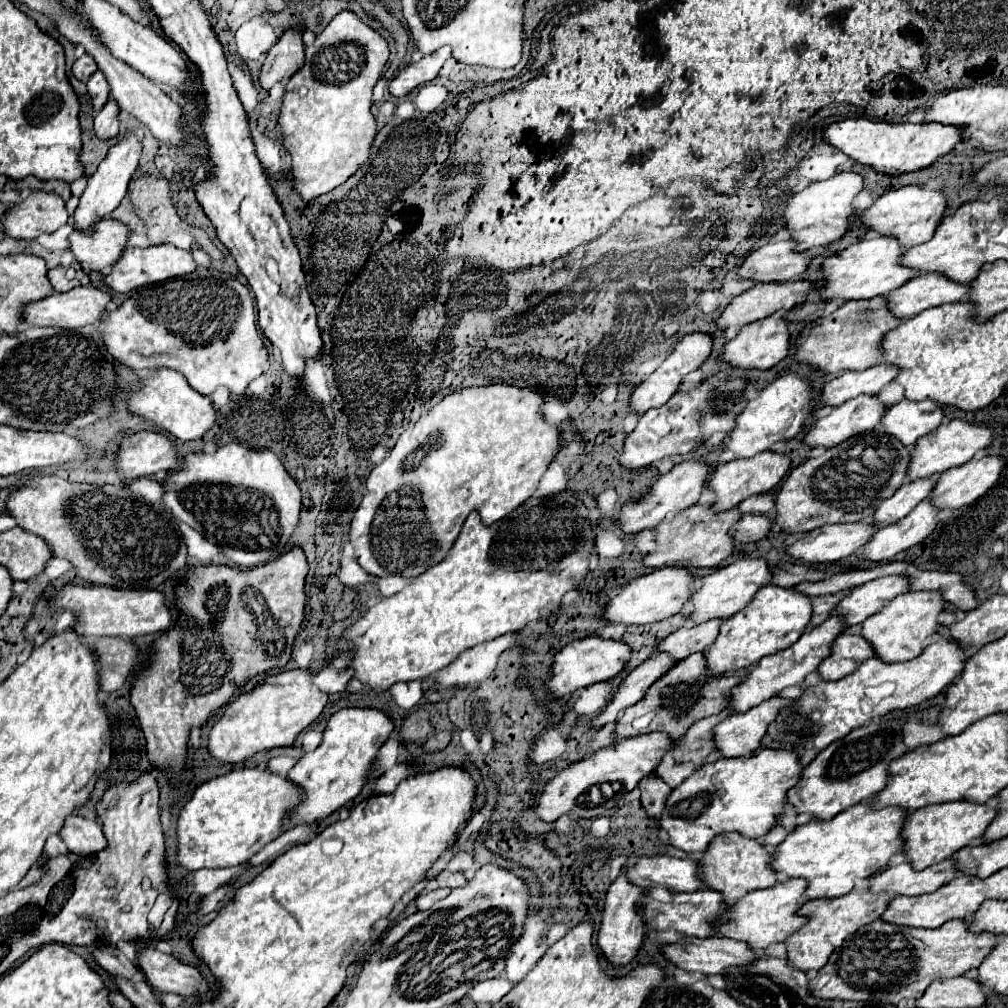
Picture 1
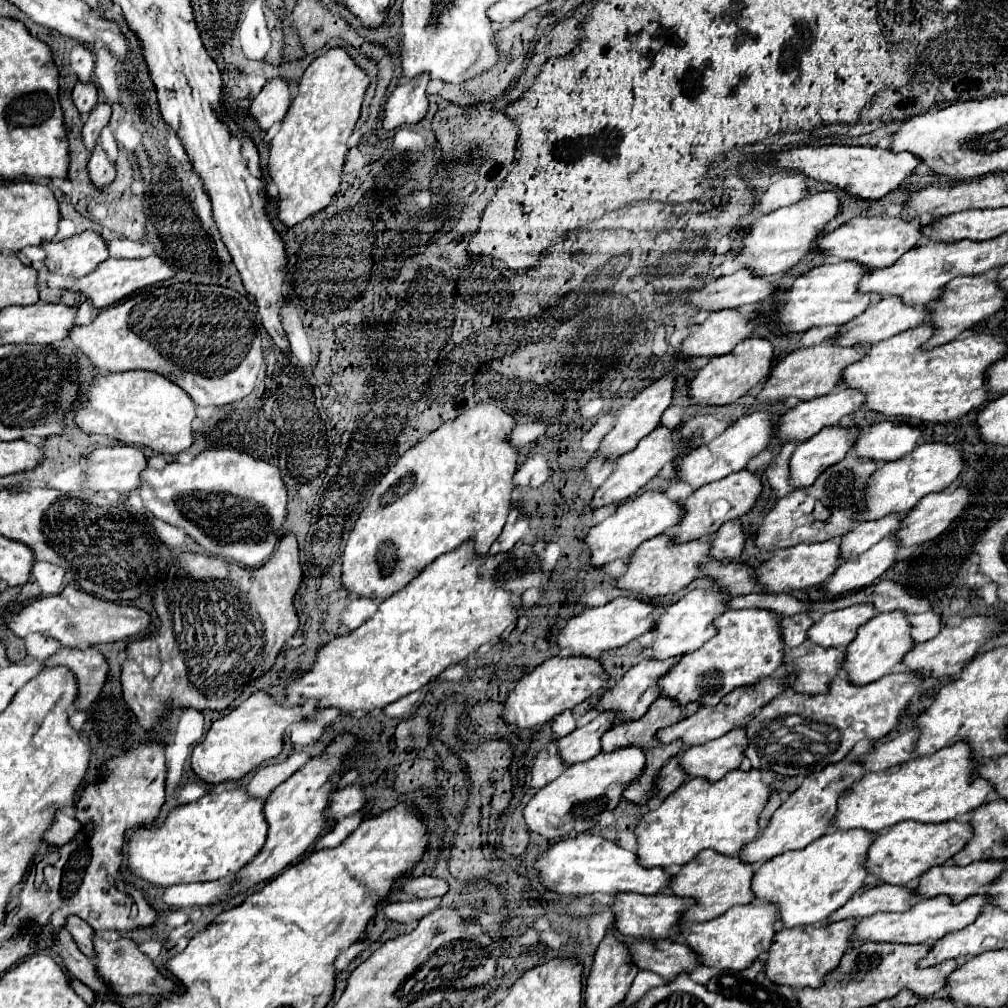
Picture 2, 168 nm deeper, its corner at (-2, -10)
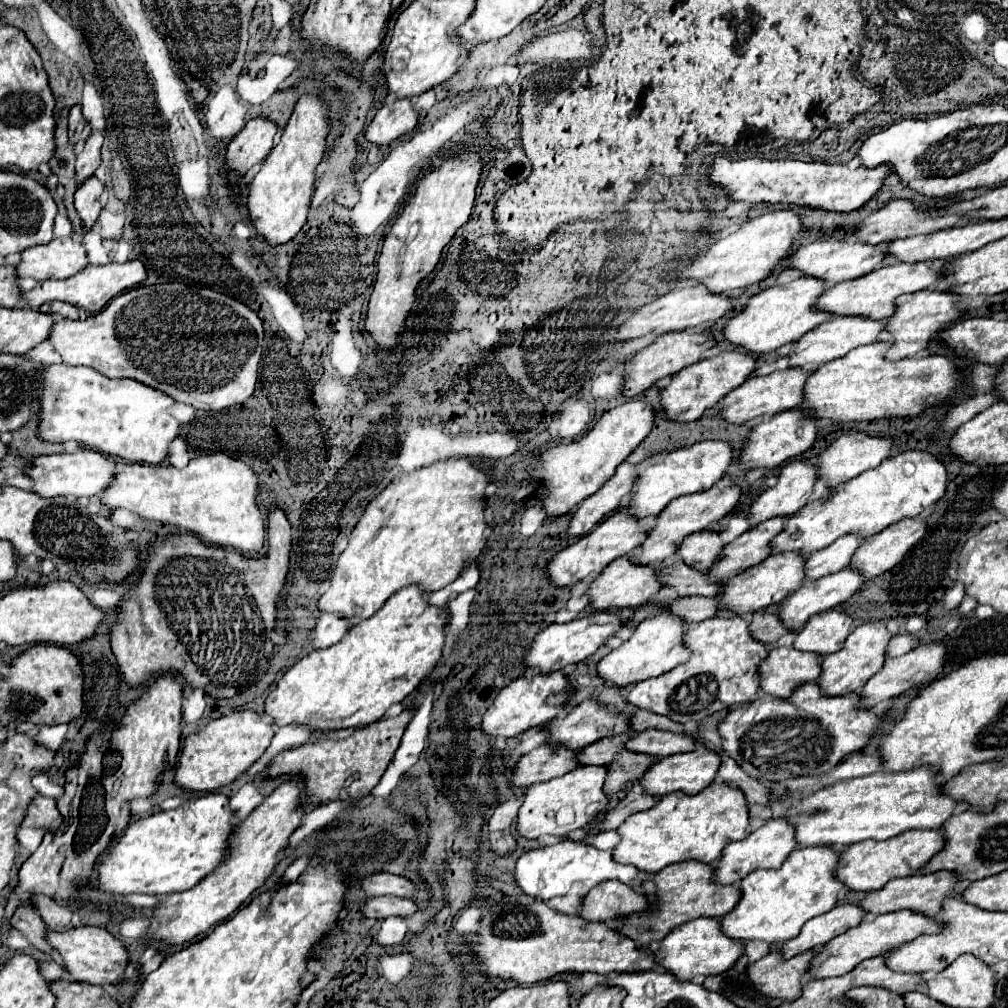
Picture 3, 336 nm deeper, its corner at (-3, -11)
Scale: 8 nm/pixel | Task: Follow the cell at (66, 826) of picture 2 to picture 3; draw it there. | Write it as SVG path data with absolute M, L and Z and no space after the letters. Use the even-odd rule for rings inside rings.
M35 796L33 802L27 806L25 818L23 818L23 826L35 826L35 828L57 828L63 822L61 814L57 812L55 800L53 798L45 798L45 796Z

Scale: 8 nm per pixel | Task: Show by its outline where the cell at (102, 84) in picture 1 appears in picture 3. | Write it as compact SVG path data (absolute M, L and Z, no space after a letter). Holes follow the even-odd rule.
M97 130L93 132L81 154L77 154L77 164L75 164L75 174L77 174L77 186L81 186L87 178L91 178L95 174L95 170L101 164L101 144L103 144L103 132Z

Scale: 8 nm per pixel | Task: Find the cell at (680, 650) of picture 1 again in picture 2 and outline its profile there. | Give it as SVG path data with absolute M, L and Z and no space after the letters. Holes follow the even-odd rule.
M680 657L642 659L624 675L620 683L602 695L598 711L616 709L620 713L618 721L638 719L660 695L656 693L656 677L664 677L664 673L668 673L676 661L680 661Z

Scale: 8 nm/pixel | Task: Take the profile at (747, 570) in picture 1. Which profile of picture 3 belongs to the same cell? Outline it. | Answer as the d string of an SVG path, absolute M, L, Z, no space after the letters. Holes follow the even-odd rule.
M661 612L655 618L641 622L627 642L623 642L617 650L609 652L597 664L597 676L601 680L605 680L609 686L627 688L641 680L657 678L669 670L673 670L673 666L679 666L681 662L685 662L689 658L689 650L683 646L683 634L685 634L683 626L685 626L685 622L681 618L667 614L667 612Z

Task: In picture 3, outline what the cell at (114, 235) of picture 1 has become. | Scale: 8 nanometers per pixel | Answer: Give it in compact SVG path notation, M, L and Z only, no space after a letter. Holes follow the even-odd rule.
M67 236L67 238L53 238L49 244L23 250L21 262L15 266L15 270L17 270L19 278L31 276L35 280L51 280L51 278L63 280L63 278L69 278L69 276L81 272L87 264L89 264L89 260L87 260L87 254L85 254L81 240L73 240L71 236Z

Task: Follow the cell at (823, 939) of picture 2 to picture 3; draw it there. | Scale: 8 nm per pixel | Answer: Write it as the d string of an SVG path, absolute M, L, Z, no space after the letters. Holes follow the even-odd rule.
M773 950L769 956L757 960L747 968L747 978L753 982L753 988L769 998L793 1000L801 996L801 982L813 952L799 954L797 958L783 960L779 950Z

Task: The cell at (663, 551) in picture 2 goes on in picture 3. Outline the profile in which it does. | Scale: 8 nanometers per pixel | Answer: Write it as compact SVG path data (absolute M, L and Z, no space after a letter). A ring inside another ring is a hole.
M627 556L617 558L611 562L587 588L589 606L593 610L609 610L609 608L637 608L643 602L647 602L657 590L659 590L657 570L653 566L637 566Z

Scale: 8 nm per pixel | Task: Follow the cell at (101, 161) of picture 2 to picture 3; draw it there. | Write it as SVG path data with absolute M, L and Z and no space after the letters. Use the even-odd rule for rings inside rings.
M97 176L85 180L79 190L75 192L75 210L81 218L83 224L83 232L87 232L95 222L97 216L101 212L101 194L103 194L105 186L99 182Z

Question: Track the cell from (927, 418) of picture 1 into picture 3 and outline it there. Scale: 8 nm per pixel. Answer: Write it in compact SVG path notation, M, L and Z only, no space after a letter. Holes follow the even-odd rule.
M847 432L841 438L837 438L835 442L831 442L819 456L817 456L817 480L825 486L825 488L835 488L851 478L855 478L857 474L879 466L879 462L883 458L889 458L893 448L893 440L889 438L871 438L867 434L859 434L859 432Z

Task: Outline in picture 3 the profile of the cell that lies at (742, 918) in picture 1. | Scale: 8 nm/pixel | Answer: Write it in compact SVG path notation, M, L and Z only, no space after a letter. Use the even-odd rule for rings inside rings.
M697 918L673 928L657 946L655 962L669 970L679 980L693 980L695 976L713 976L729 970L743 954L743 942L731 940L723 934L717 918Z

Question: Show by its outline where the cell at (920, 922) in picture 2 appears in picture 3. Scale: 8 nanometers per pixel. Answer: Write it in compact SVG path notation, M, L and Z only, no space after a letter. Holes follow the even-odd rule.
M899 910L899 912L891 912L891 914L881 914L875 916L871 920L861 922L861 926L855 926L853 930L847 930L845 934L833 938L831 942L827 942L821 950L817 950L817 954L813 956L807 976L809 978L831 978L831 976L841 976L851 972L859 962L885 954L893 948L897 948L903 942L909 942L921 934L937 934L943 926L937 924L935 918L927 918L923 914L915 914L909 910Z

